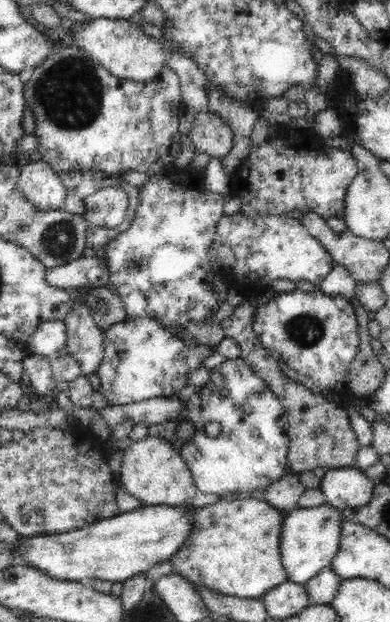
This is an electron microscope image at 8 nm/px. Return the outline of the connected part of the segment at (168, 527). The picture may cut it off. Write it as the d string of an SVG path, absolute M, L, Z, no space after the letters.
M166 505L141 506L138 509L121 512L116 517L88 524L82 529L68 533L37 534L20 543L20 557L24 567L36 570L49 579L87 583L91 579L110 582L124 581L134 575L146 574L154 565L170 561L191 528L192 506L170 507Z

